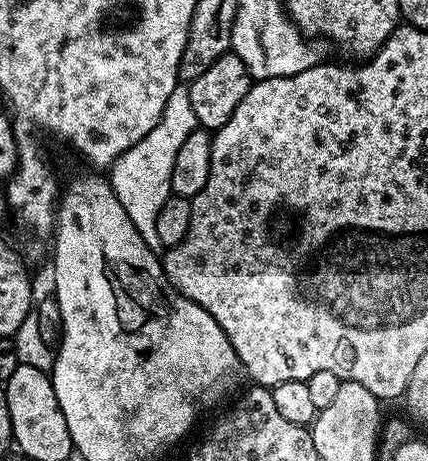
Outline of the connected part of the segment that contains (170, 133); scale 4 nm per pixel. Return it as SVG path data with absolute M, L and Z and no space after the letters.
M183 84L175 86L165 104L161 120L157 120L155 127L144 138L120 154L109 167L113 192L117 200L121 200L121 208L125 208L129 220L133 220L133 228L137 228L141 240L145 240L150 250L159 252L164 249L161 240L157 240L157 212L161 212L161 204L172 197L173 160L177 160L177 152L181 144L185 144L185 136L189 136L198 126L193 104L189 101L188 87Z

